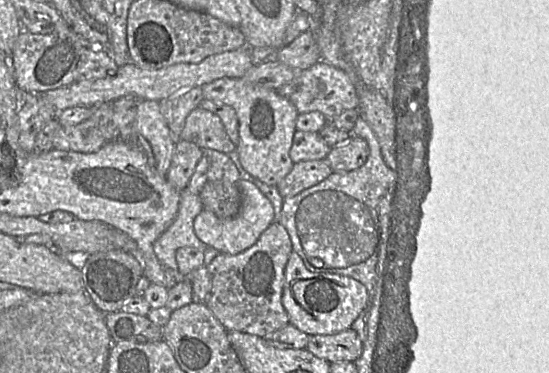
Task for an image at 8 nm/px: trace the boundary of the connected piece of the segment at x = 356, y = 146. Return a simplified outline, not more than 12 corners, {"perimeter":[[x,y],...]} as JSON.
{"perimeter":[[351,136],[330,147],[327,160],[333,170],[358,169],[369,147]]}

